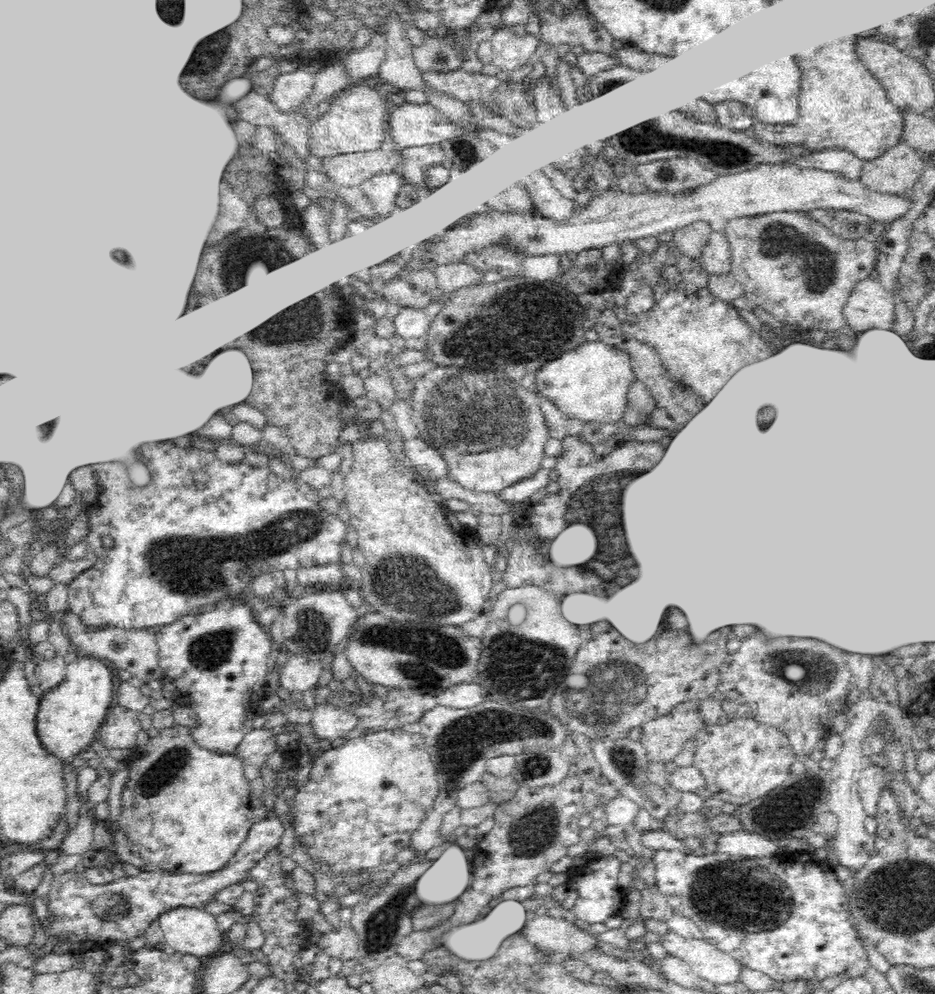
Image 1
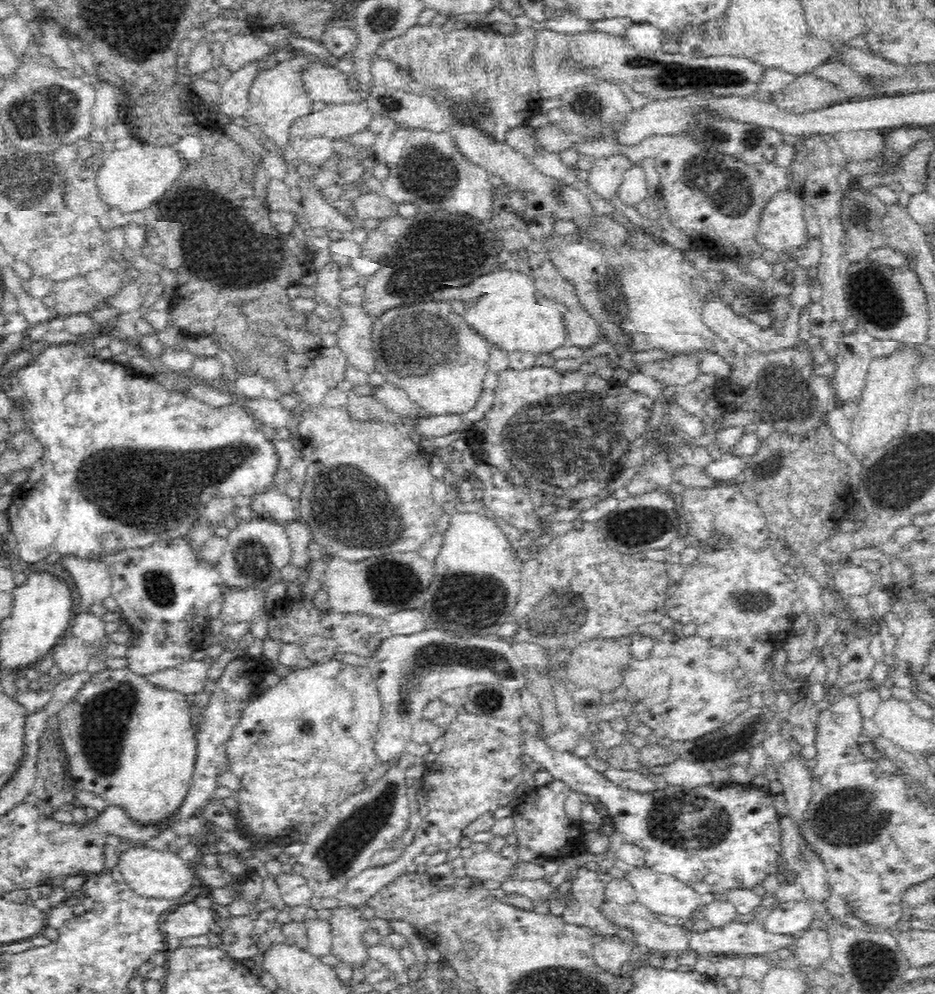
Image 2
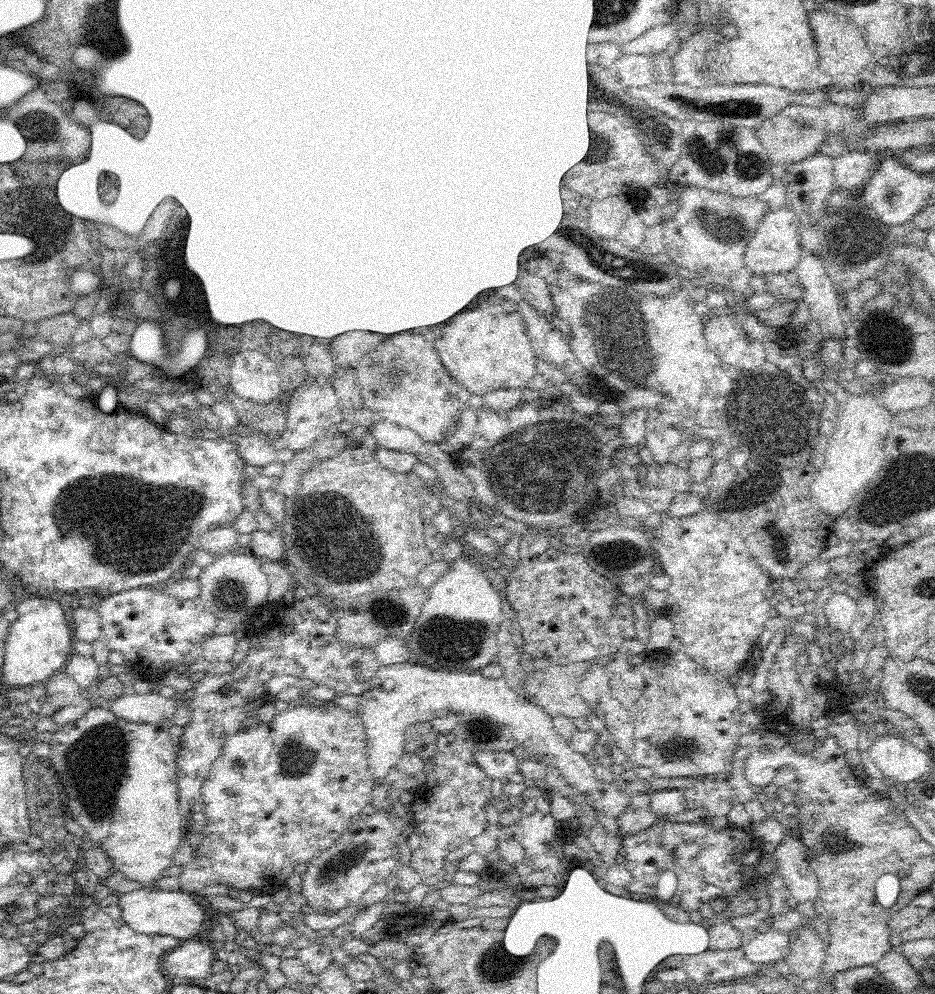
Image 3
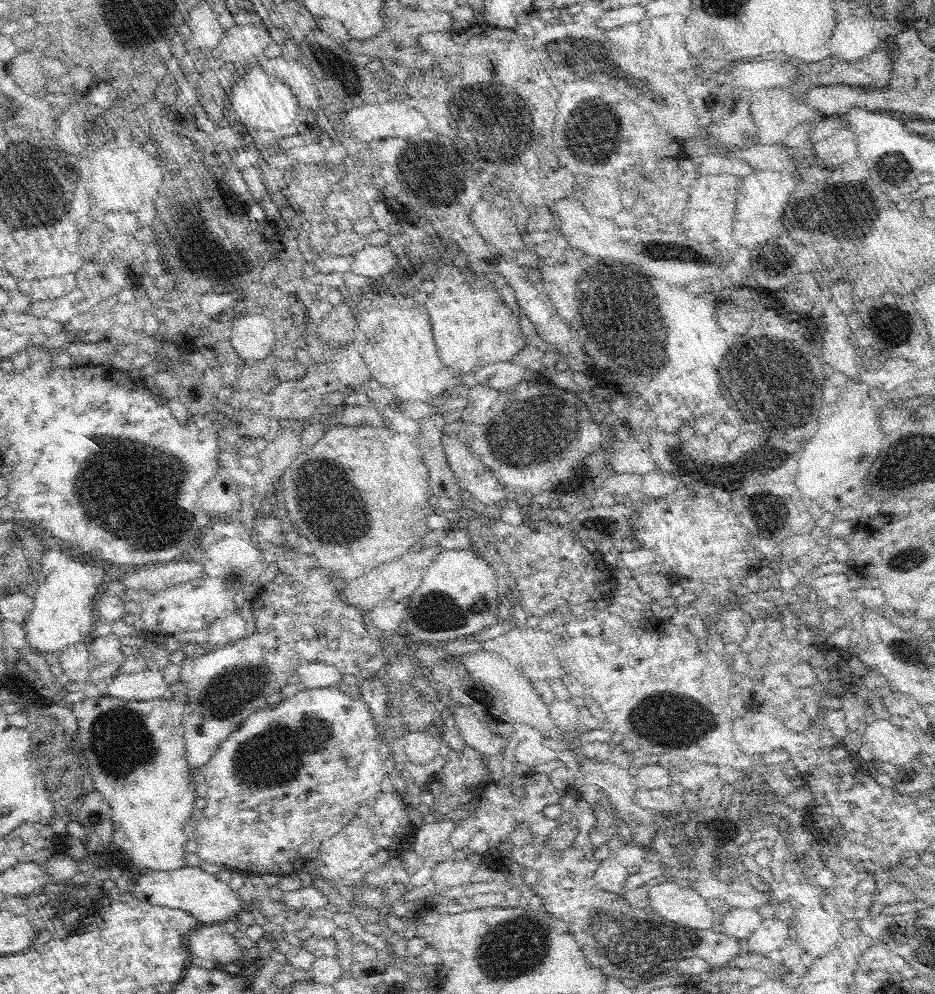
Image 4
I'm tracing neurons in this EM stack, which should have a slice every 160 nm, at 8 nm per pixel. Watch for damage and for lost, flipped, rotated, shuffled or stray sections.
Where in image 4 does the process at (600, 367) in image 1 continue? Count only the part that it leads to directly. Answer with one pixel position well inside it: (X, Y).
(472, 330)

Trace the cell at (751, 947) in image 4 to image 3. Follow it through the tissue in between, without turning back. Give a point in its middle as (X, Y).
(767, 948)

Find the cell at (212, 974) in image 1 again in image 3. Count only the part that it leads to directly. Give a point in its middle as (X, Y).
(193, 961)

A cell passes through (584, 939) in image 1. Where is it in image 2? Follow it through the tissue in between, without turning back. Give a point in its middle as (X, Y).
(490, 866)

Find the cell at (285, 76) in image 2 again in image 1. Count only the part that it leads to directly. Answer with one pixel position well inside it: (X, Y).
(355, 124)

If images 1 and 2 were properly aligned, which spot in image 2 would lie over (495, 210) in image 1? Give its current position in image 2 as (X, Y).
(419, 136)

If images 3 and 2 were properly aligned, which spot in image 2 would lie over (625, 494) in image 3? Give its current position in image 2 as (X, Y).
(642, 470)

